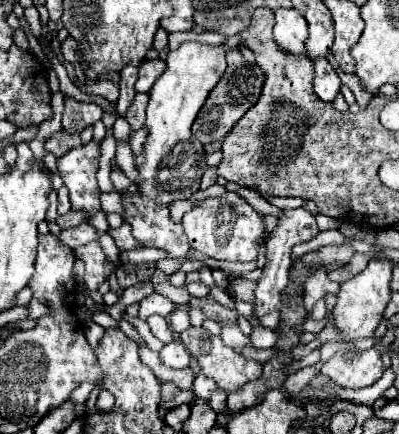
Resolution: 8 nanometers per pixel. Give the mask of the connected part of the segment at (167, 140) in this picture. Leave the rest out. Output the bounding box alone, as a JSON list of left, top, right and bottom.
[122,42,226,258]

